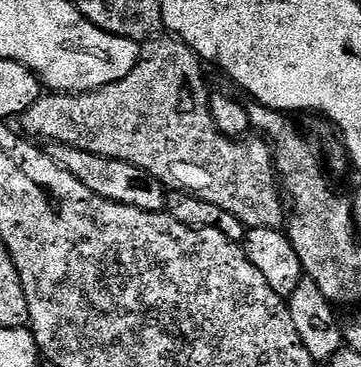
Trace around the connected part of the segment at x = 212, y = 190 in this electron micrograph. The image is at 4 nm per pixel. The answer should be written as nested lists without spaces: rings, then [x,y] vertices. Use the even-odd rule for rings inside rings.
[[[160,33],[144,42],[142,44],[141,50],[139,52],[139,60],[137,61],[137,65],[130,71],[127,76],[125,76],[121,81],[113,81],[109,85],[105,85],[104,87],[98,87],[96,91],[76,91],[74,93],[43,93],[40,94],[39,100],[30,107],[26,113],[24,113],[21,117],[21,123],[23,123],[22,130],[26,132],[28,136],[36,137],[35,135],[40,135],[41,138],[47,139],[46,142],[48,144],[52,143],[64,143],[65,145],[69,145],[70,147],[76,147],[77,149],[85,149],[89,153],[93,153],[94,155],[100,155],[101,157],[105,157],[106,159],[120,159],[121,161],[125,161],[129,165],[137,165],[137,169],[145,169],[145,173],[153,173],[153,177],[157,177],[161,182],[163,182],[163,186],[168,189],[174,189],[176,191],[187,191],[191,195],[195,195],[198,199],[204,199],[205,201],[209,201],[213,205],[221,205],[221,209],[225,209],[225,213],[233,213],[233,217],[237,217],[243,223],[243,226],[250,229],[252,227],[278,227],[282,228],[285,223],[285,199],[281,194],[280,184],[277,182],[277,172],[275,169],[275,160],[273,158],[273,148],[268,142],[266,138],[263,137],[254,137],[255,139],[251,139],[252,137],[244,137],[241,139],[231,139],[228,135],[223,135],[217,129],[217,125],[213,121],[213,117],[211,116],[211,97],[212,92],[210,90],[207,91],[207,79],[203,76],[203,70],[205,70],[204,64],[201,62],[198,55],[196,55],[193,49],[189,49],[189,45],[185,45],[183,40],[175,38],[174,35],[170,33]]]

